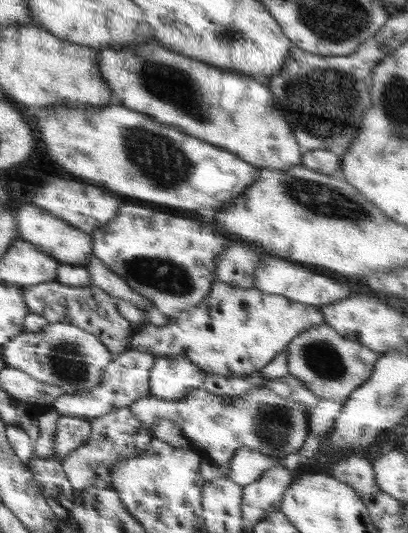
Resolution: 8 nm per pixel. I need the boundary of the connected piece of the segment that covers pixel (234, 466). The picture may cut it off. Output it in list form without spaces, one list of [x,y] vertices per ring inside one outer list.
[[[241,449],[229,463],[225,476],[239,485],[246,486],[256,482],[268,469],[278,466],[278,462],[273,457],[257,451]]]

